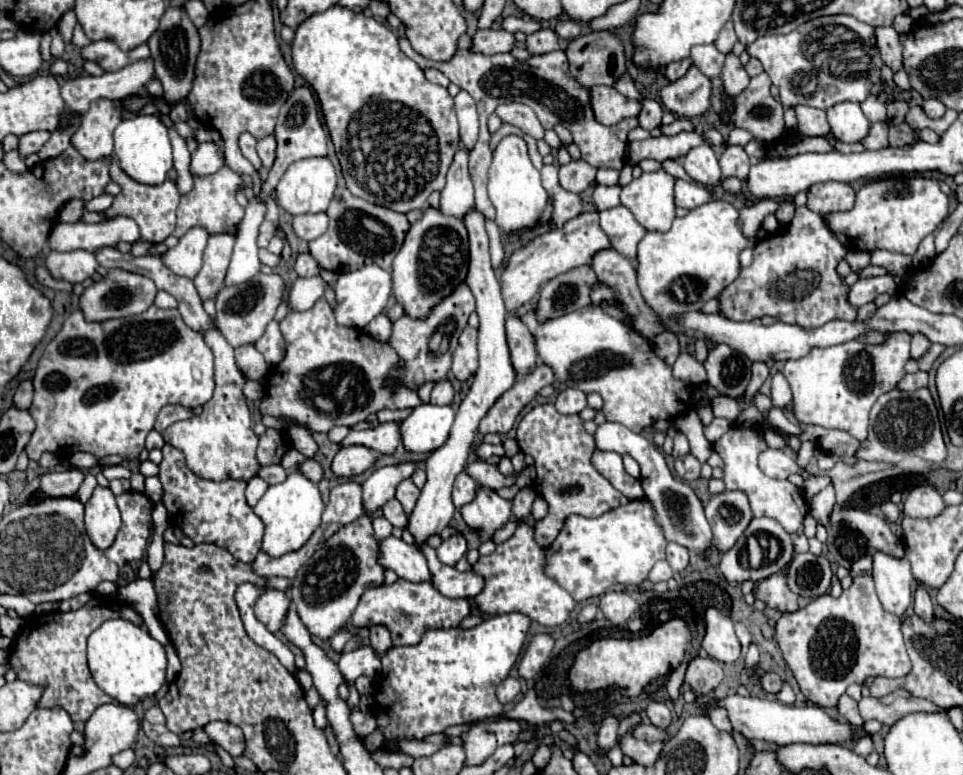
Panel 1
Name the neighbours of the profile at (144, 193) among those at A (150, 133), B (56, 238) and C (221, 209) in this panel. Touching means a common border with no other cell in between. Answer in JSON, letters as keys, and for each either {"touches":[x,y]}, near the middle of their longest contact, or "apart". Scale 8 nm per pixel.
{"A":{"touches":[133,178]},"B":{"touches":[129,218]},"C":{"touches":[176,214]}}

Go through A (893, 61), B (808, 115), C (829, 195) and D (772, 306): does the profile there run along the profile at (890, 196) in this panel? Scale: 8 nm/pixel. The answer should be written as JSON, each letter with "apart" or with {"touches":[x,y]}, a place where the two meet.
{"A":"apart","B":"apart","C":{"touches":[845,210]},"D":{"touches":[834,234]}}

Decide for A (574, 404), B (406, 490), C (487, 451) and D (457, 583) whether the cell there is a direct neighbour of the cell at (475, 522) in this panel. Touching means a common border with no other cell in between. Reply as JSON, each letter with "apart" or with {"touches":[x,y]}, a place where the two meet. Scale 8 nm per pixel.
{"A":"apart","B":"apart","C":"apart","D":"apart"}

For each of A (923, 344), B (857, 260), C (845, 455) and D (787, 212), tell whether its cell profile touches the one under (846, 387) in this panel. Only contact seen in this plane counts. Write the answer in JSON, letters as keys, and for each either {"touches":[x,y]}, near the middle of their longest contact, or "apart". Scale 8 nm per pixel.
{"A":{"touches":[910,345]},"B":"apart","C":{"touches":[834,428]},"D":"apart"}

